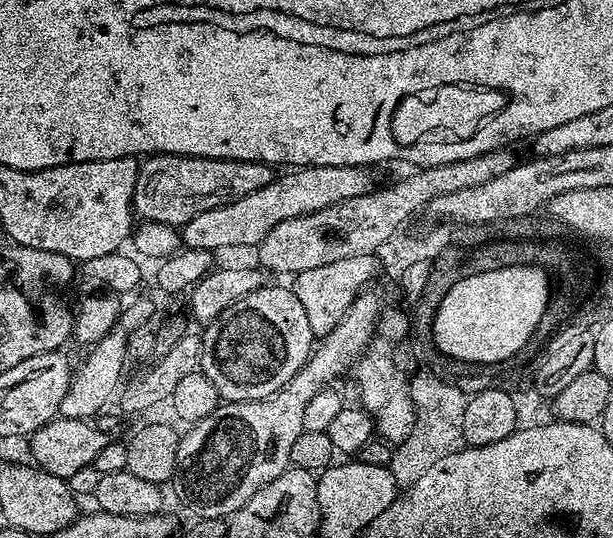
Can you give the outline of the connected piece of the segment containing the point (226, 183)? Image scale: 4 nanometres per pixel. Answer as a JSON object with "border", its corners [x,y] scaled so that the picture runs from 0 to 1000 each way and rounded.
{"border":[[[251,286],[228,303],[217,359],[217,396],[238,413],[294,424],[325,401],[325,394],[369,383],[396,364],[409,364],[409,357],[423,357],[423,349],[436,349],[447,329],[447,310],[437,309],[434,301]]]}

